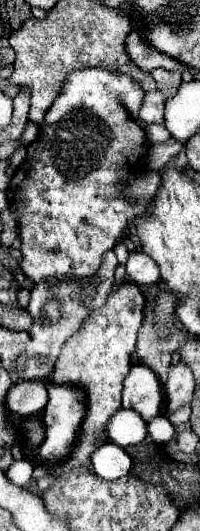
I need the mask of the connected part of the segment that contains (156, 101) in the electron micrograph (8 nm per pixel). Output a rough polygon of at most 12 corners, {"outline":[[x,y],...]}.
{"outline":[[145,93],[139,119],[145,123],[163,121],[165,95]]}

